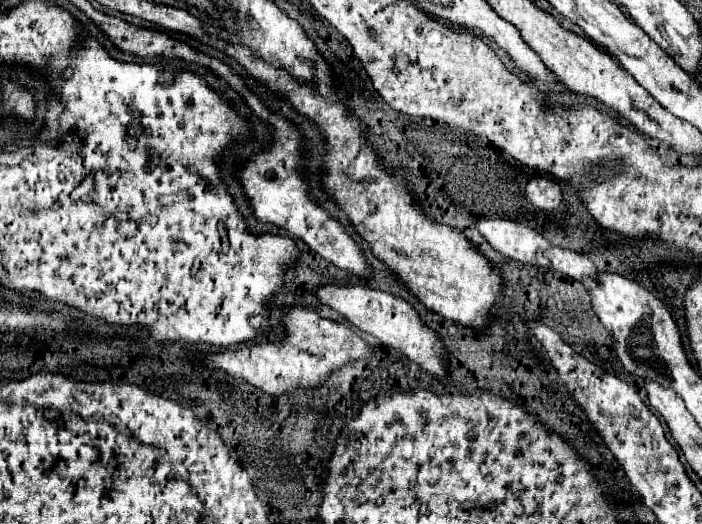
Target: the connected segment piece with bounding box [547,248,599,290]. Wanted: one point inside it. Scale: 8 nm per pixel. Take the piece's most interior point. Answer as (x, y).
(579, 267)

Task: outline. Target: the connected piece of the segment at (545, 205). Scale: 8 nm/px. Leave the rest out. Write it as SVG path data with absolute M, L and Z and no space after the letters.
M547 177L530 178L525 185L524 195L529 204L547 212L557 209L563 201L562 186Z

